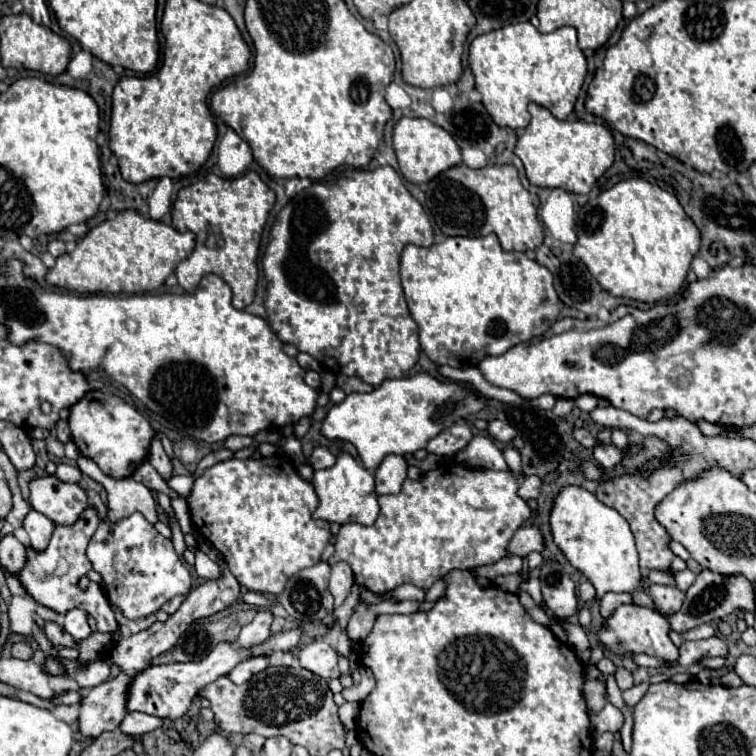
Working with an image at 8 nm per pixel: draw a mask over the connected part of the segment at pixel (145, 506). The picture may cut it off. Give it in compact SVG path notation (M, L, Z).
M79 457L77 465L85 475L89 475L91 479L95 479L97 483L101 483L105 487L105 491L107 491L107 521L117 523L129 515L133 515L135 511L139 511L145 515L145 519L149 523L157 523L157 501L155 501L151 489L136 482L132 477L120 479L107 477L95 465L95 461L91 461L87 457Z

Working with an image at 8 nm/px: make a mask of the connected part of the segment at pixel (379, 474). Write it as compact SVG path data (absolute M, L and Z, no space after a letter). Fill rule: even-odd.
M387 455L375 471L375 491L379 495L399 493L407 479L407 461L401 455Z

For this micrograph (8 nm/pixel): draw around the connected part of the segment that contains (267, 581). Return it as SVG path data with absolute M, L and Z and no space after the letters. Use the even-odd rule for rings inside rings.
M281 457L221 461L195 479L195 485L185 501L191 511L193 529L223 555L229 571L243 587L263 595L279 595L291 575L295 575L299 569L315 565L331 537L331 525L311 517L311 509L317 507L313 485L303 481L295 467Z

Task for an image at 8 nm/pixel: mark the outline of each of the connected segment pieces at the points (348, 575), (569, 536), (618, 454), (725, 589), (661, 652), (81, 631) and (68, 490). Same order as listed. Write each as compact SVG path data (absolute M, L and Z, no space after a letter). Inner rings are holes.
M339 561L331 567L329 589L331 589L331 595L335 597L335 607L339 607L345 601L353 583L355 583L355 575L353 575L353 569L347 563Z
M567 485L555 497L549 525L555 545L563 551L569 563L593 583L597 599L601 599L607 591L631 593L639 589L641 571L637 563L635 537L629 523L613 507L607 507L583 487Z
M597 445L595 449L593 449L593 457L603 465L603 467L615 467L615 465L619 465L619 461L621 461L621 457L623 457L623 451L621 449L617 449L615 445Z
M703 569L697 575L695 583L687 589L683 607L669 619L669 623L677 633L685 633L689 629L695 629L695 627L703 625L703 623L711 623L713 619L723 619L739 607L755 611L753 585L745 577L723 577L719 573L711 573L709 569Z
M629 603L629 605L619 605L605 621L603 625L599 627L597 631L597 637L599 637L599 643L613 655L625 655L625 653L645 653L645 655L651 655L651 657L657 657L657 659L667 659L667 661L677 661L679 657L679 651L677 647L671 643L669 639L669 623L667 619L649 609L649 607L641 607L641 605L635 605L635 603Z
M71 609L63 617L63 629L79 643L91 635L89 623L87 623L87 613L83 609Z
M45 475L29 481L29 503L35 511L47 515L53 523L71 525L89 505L85 491L79 485L63 483L55 475Z

